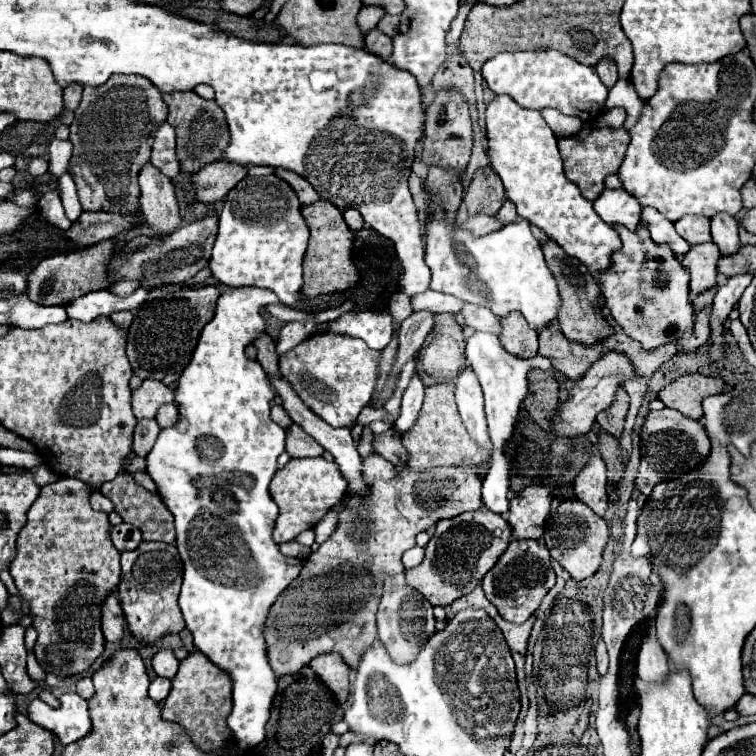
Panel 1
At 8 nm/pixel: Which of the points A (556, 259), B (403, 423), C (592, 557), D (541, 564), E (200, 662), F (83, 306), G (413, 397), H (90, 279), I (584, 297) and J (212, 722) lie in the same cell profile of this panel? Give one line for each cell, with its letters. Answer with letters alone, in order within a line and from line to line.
A I
B G
C
D
E J
F
H

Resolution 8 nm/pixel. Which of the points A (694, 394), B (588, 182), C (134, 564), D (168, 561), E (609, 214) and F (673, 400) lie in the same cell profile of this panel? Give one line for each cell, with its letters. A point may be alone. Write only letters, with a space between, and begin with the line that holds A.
A F
B
C D
E

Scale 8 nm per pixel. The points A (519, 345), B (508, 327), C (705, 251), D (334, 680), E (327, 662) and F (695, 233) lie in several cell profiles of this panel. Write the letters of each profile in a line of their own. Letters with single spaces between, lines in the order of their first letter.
A B
C
D E
F

